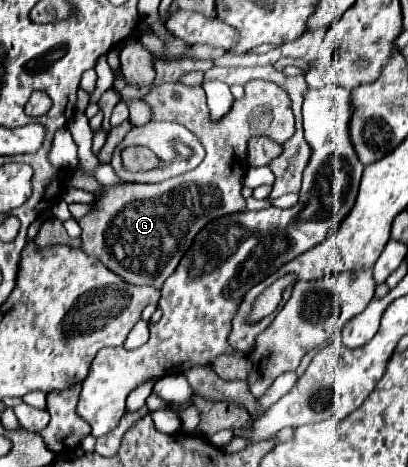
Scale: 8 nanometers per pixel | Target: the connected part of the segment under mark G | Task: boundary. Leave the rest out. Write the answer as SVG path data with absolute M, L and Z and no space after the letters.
M255 79L244 85L244 88L245 97L235 101L233 109L229 109L229 115L219 121L209 119L205 91L201 87L163 83L153 87L143 97L143 101L153 111L153 121L177 121L189 131L195 131L195 135L201 139L207 155L197 169L185 175L157 185L106 187L94 176L79 170L79 167L68 173L68 186L101 194L93 202L93 211L79 219L83 229L81 249L85 249L85 253L97 257L109 271L117 273L127 283L161 289L205 223L211 223L221 215L245 211L241 177L247 171L247 141L263 135L283 145L293 137L295 127L291 99L283 87L271 81Z

